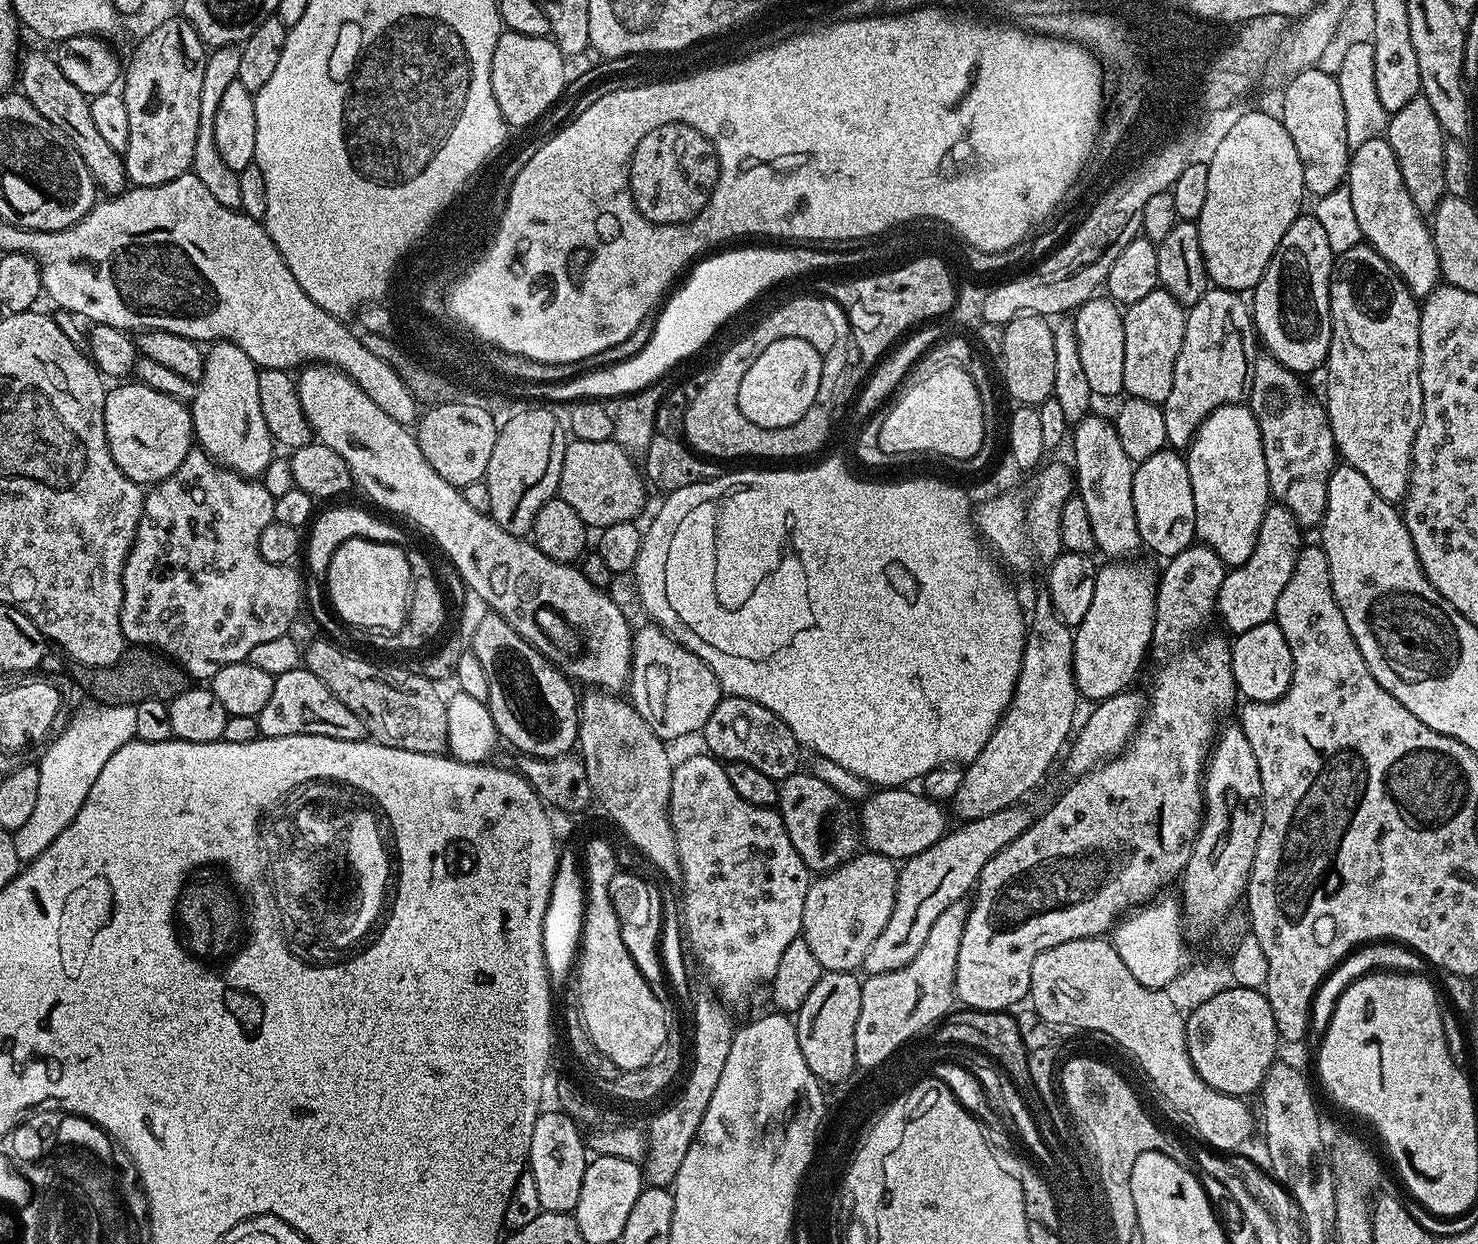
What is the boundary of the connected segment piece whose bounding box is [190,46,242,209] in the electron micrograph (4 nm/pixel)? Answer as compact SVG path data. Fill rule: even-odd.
M239 47L231 48L214 48L207 53L204 61L204 69L202 70L202 94L198 101L198 138L194 142L194 158L190 169L191 175L198 178L198 182L202 182L202 186L206 186L206 190L210 190L210 194L216 201L222 202L222 206L227 208L239 209L242 198L240 197L238 178L240 174L234 170L230 170L230 166L226 166L226 162L222 162L222 154L218 154L218 146L214 146L214 114L218 114L218 102L222 99L222 93L226 91L226 86L230 86L230 82L234 82L238 74L238 58L240 57Z

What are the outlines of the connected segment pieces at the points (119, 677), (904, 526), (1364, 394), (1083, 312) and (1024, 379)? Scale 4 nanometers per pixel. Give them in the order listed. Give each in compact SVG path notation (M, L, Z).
M147 646L125 647L122 658L105 668L86 668L82 664L71 665L76 684L97 704L122 706L147 700L172 700L190 686L190 677L171 656Z
M816 464L816 465L814 465L814 466L813 466L813 468L782 468L782 467L786 467L786 466L780 466L780 467L777 467L777 468L780 468L780 469L778 469L778 470L777 470L777 472L728 472L728 471L725 471L725 472L724 472L724 473L723 473L723 474L722 474L722 475L721 475L721 476L719 476L719 478L717 478L717 480L707 480L707 481L706 481L706 482L698 482L698 483L697 483L697 484L695 484L695 485L694 485L694 486L682 486L682 490L674 490L674 491L673 491L673 492L669 492L669 493L667 493L667 495L665 495L665 496L664 496L664 497L663 497L663 499L664 499L664 505L662 505L662 506L661 506L661 508L660 508L660 509L658 509L658 510L657 510L657 512L656 512L656 517L654 517L654 518L653 518L653 520L652 520L652 521L650 521L650 522L649 522L649 524L648 524L648 529L647 529L647 528L646 528L646 527L645 527L645 528L644 528L644 529L643 529L643 532L642 532L642 546L641 546L641 547L640 547L640 549L639 549L639 550L638 550L638 558L637 558L637 559L636 559L636 561L635 561L635 562L634 562L634 566L633 566L633 567L632 567L632 569L631 569L631 571L630 571L630 572L631 572L631 575L632 575L632 576L634 576L634 575L636 575L636 592L637 592L637 594L638 594L638 595L640 595L640 604L641 604L641 606L642 606L642 607L644 607L644 608L645 608L645 610L646 610L646 611L648 611L648 617L647 617L647 619L648 619L648 620L649 620L649 621L651 621L651 623L653 623L653 624L655 624L655 625L656 625L656 627L657 627L657 628L662 628L662 629L664 629L664 631L665 631L665 632L667 632L667 633L668 633L668 635L669 635L669 636L671 636L671 637L672 637L672 639L673 639L673 640L676 640L676 641L678 641L678 643L680 643L680 644L681 644L681 646L682 646L682 647L683 647L683 648L689 648L689 650L691 650L691 652L693 652L693 653L694 653L694 654L698 654L698 658L702 658L702 662L706 662L706 663L707 663L707 664L708 664L708 665L709 665L709 666L710 666L710 670L714 670L714 674L715 674L715 675L716 675L716 677L717 677L717 678L718 678L718 680L719 680L719 681L720 681L720 686L721 686L721 689L724 689L724 690L726 690L726 692L727 692L727 695L730 695L730 696L737 696L737 697L738 697L738 698L752 698L752 700L753 700L753 701L754 701L754 702L758 702L758 703L759 703L759 704L761 704L761 705L762 705L762 706L766 706L766 710L774 710L774 711L775 711L775 712L776 712L776 713L777 713L777 714L778 714L778 718L782 718L782 722L786 722L786 726L790 726L790 727L791 727L791 728L792 728L792 733L794 733L794 734L795 734L795 735L796 735L796 736L797 736L797 737L798 737L798 739L799 739L799 741L800 741L800 743L801 743L801 745L803 745L803 747L804 747L804 748L805 748L805 749L808 749L808 748L813 748L813 750L814 750L814 752L813 752L813 753L815 753L815 755L816 755L816 756L817 756L817 757L824 757L824 758L826 758L826 759L830 759L830 761L832 761L832 762L834 762L834 763L837 763L837 764L839 764L839 765L840 765L840 766L842 766L842 767L843 767L843 769L845 769L845 770L850 770L850 772L851 772L851 773L853 773L853 774L856 774L856 775L857 775L857 776L858 776L858 777L859 777L859 778L862 778L862 779L864 779L864 780L865 780L865 781L867 781L867 783L868 783L868 784L869 784L869 785L871 785L871 786L879 786L879 787L880 787L880 788L899 788L899 787L901 787L901 786L904 786L904 785L907 785L907 784L908 784L908 783L909 783L909 782L912 782L912 781L908 781L908 780L916 780L916 781L919 781L919 780L920 780L920 779L921 779L921 778L922 778L922 777L924 777L924 776L925 776L925 775L926 775L926 773L927 773L927 772L929 772L929 771L930 771L930 770L934 770L934 769L935 769L935 768L937 768L937 767L938 767L938 766L942 766L942 765L943 765L943 764L958 764L958 765L961 765L961 766L967 766L967 765L969 765L969 764L971 764L971 762L972 762L972 760L973 760L973 759L974 759L974 758L978 758L978 754L979 754L979 753L980 753L980 751L981 751L981 750L982 750L982 746L986 746L986 742L987 742L987 741L988 741L988 739L989 739L989 738L990 738L990 734L994 734L994 730L995 730L995 729L996 729L996 727L997 727L997 726L998 726L998 722L999 722L999 721L1000 721L1000 720L1001 720L1001 719L1002 719L1002 717L1004 717L1004 712L1005 712L1005 711L1006 711L1006 709L1008 709L1008 703L1010 703L1010 702L1011 702L1011 701L1012 701L1012 695L1013 695L1013 694L1014 694L1014 686L1015 686L1015 685L1016 685L1016 683L1017 683L1017 682L1018 682L1018 674L1019 674L1019 673L1020 673L1020 663L1021 663L1021 662L1022 662L1022 654L1023 654L1023 653L1024 653L1024 638L1025 638L1025 635L1026 635L1026 612L1025 612L1025 609L1024 609L1024 612L1023 612L1023 610L1022 610L1022 609L1020 609L1020 600L1019 600L1019 598L1018 598L1018 597L1016 597L1016 592L1015 592L1015 590L1014 590L1014 589L1012 589L1012 588L1011 588L1011 586L1010 586L1010 585L1008 585L1008 580L1007 580L1007 578L1006 578L1006 577L1004 577L1004 576L1003 576L1003 574L1002 574L1002 573L1000 573L1000 568L1001 568L1001 565L1000 565L1000 564L999 564L999 563L997 563L997 561L996 561L996 560L995 560L995 559L994 559L994 556L993 556L993 553L992 553L992 552L991 552L991 551L989 551L989 549L988 549L988 548L987 548L987 547L986 547L986 544L985 544L985 541L984 541L984 540L983 540L983 539L982 539L982 537L981 537L981 535L980 535L980 533L979 533L979 532L977 532L977 530L976 530L976 525L975 525L975 523L974 523L974 512L973 512L973 509L972 509L972 508L971 508L971 507L970 507L970 504L969 504L969 508L968 508L968 496L967 496L967 494L966 494L966 493L964 493L964 492L963 492L963 490L962 490L962 489L960 489L960 488L957 488L957 486L956 486L956 485L954 485L954 484L947 484L947 482L946 482L946 481L944 481L944 480L900 480L900 481L898 481L898 482L897 482L897 484L867 484L867 482L866 482L866 481L864 481L864 480L858 480L858 479L857 479L857 478L856 478L856 477L854 477L854 476L851 476L851 474L850 474L850 473L848 473L848 472L846 472L846 471L845 471L845 470L844 470L844 468L843 468L843 466L842 466L842 465L840 465L840 464Z
M1366 242L1335 257L1328 297L1332 333L1322 400L1328 410L1336 451L1339 459L1358 470L1383 500L1403 501L1408 493L1414 438L1424 409L1420 381L1420 304L1390 262Z
M1093 298L1080 305L1074 312L1078 355L1082 358L1082 370L1090 381L1093 397L1116 396L1124 392L1122 369L1126 363L1126 334L1121 305L1111 298Z
M1015 316L1003 325L1000 336L1000 372L1004 375L1004 388L1016 399L1017 405L1039 406L1044 400L1053 399L1054 390L1054 336L1052 324L1043 316Z

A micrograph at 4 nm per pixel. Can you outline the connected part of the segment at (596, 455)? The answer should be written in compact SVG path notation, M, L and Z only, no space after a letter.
M572 440L565 447L558 496L566 502L566 506L573 508L574 514L578 514L578 518L582 518L582 522L589 529L599 530L606 526L614 526L618 522L635 521L636 515L644 508L644 488L646 489L646 480L641 469L637 467L632 457L626 455L612 440L606 442Z

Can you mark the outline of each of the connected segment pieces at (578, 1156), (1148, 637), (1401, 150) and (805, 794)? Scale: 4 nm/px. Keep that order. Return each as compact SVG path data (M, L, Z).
M541 1111L534 1122L534 1134L530 1134L527 1167L534 1174L534 1183L538 1185L538 1202L543 1211L575 1213L589 1159L585 1137L584 1140L580 1137L575 1122L564 1112Z
M1128 558L1108 562L1096 573L1094 598L1086 618L1074 629L1072 669L1081 697L1099 702L1125 691L1140 672L1140 663L1149 655L1156 617L1157 573Z
M1422 94L1389 117L1384 138L1394 150L1407 192L1416 208L1422 214L1434 212L1441 197L1445 195L1443 158L1446 136L1437 115Z
M797 770L786 779L779 781L778 787L780 790L778 811L786 826L786 834L790 834L790 842L794 842L794 850L798 850L802 862L806 862L809 873L823 874L834 871L857 855L862 837L854 819L853 805L842 794L832 786L828 786L826 782L822 782L821 778L813 776L808 770Z

